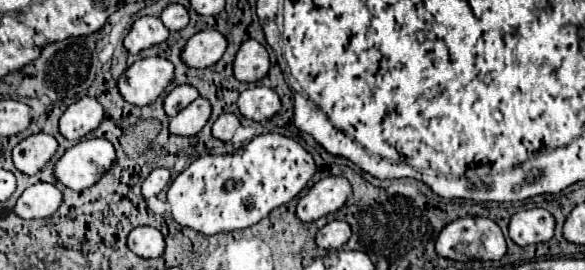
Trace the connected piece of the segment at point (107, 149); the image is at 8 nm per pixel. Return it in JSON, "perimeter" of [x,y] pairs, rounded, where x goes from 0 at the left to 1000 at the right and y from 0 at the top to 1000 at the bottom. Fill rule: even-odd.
{"perimeter":[[[178,511],[140,519],[96,600],[96,659],[123,704],[147,704],[188,630],[195,585],[198,556],[191,526]]]}

